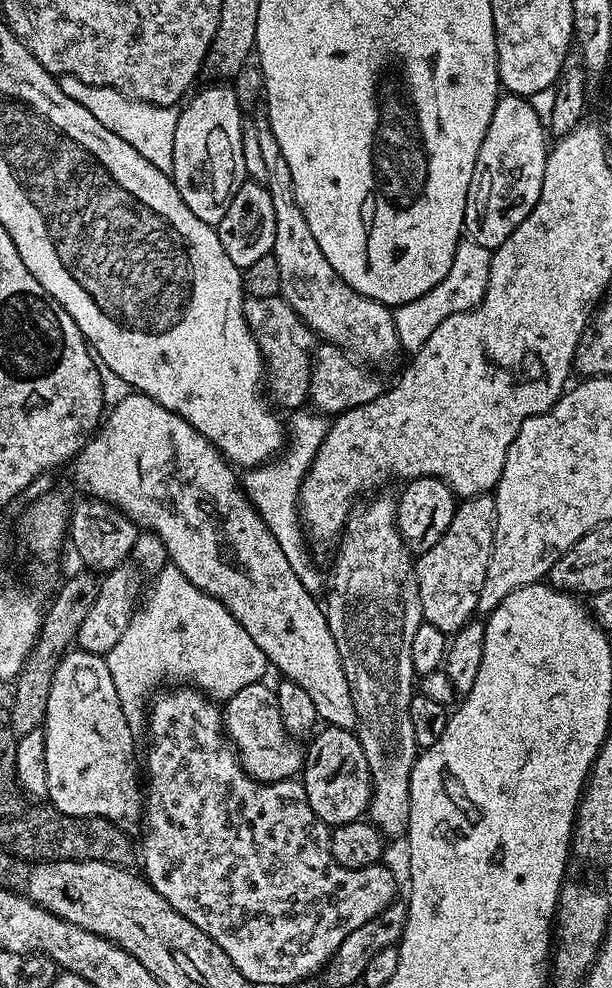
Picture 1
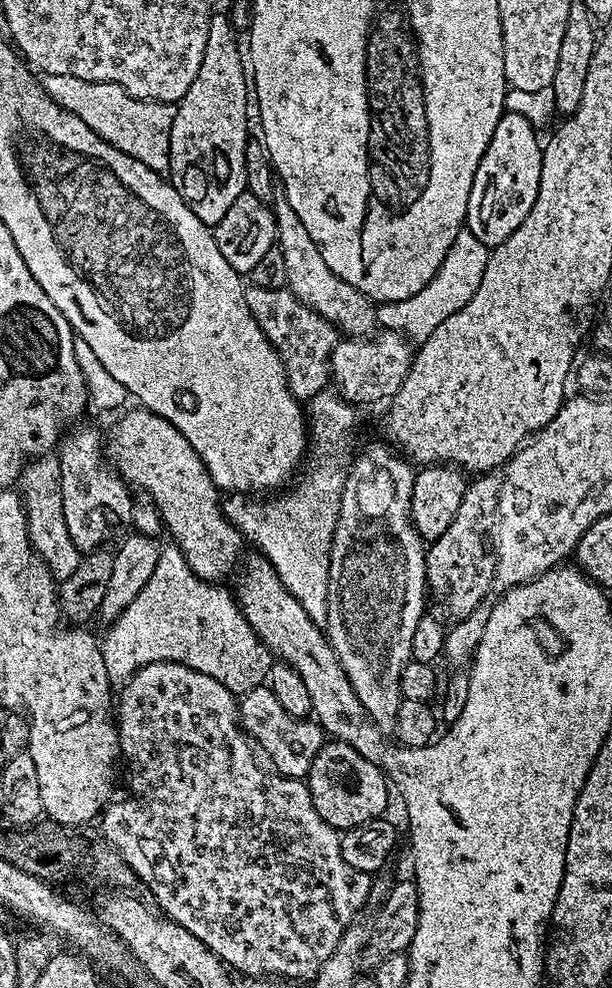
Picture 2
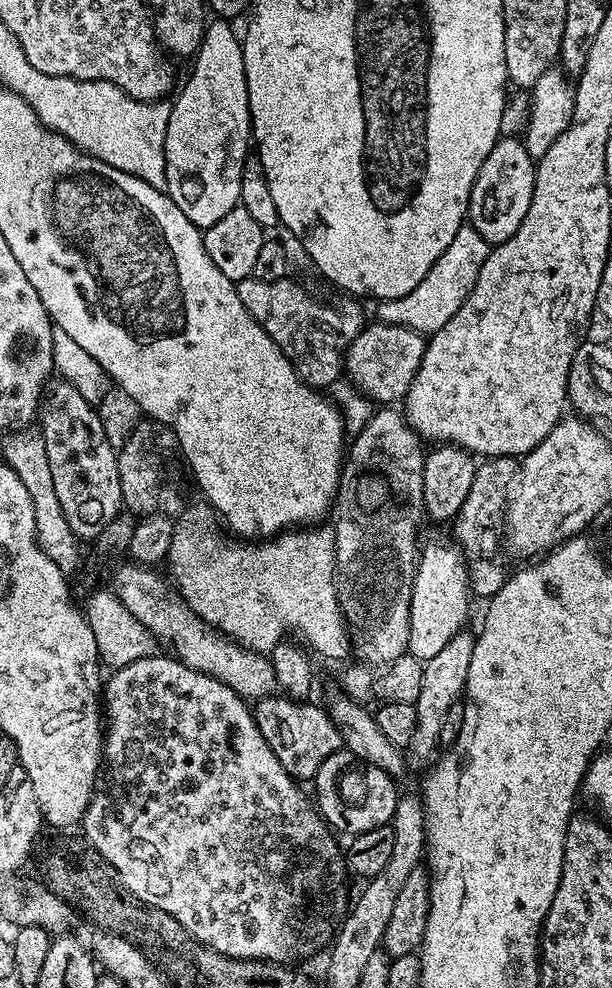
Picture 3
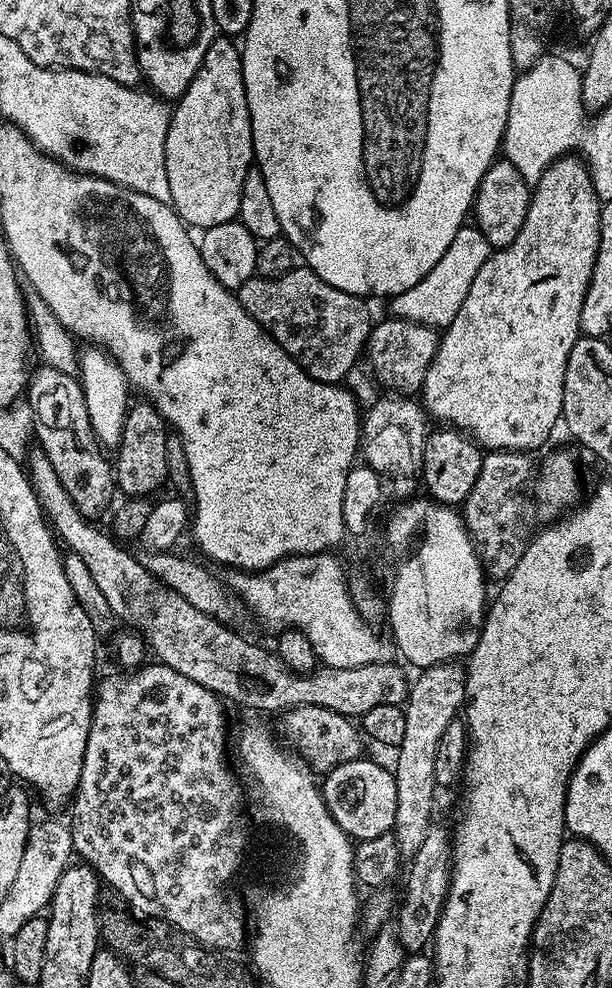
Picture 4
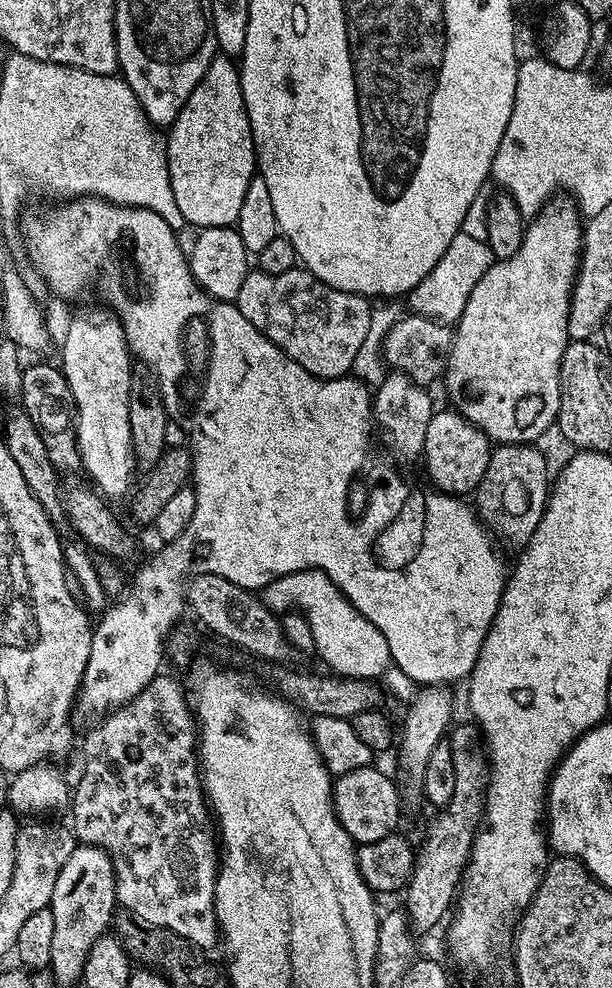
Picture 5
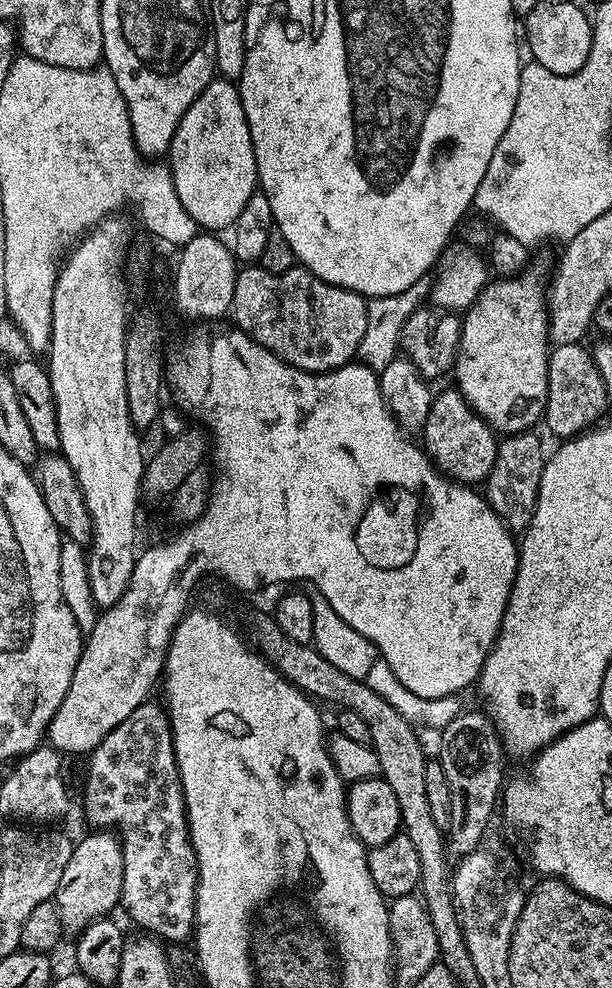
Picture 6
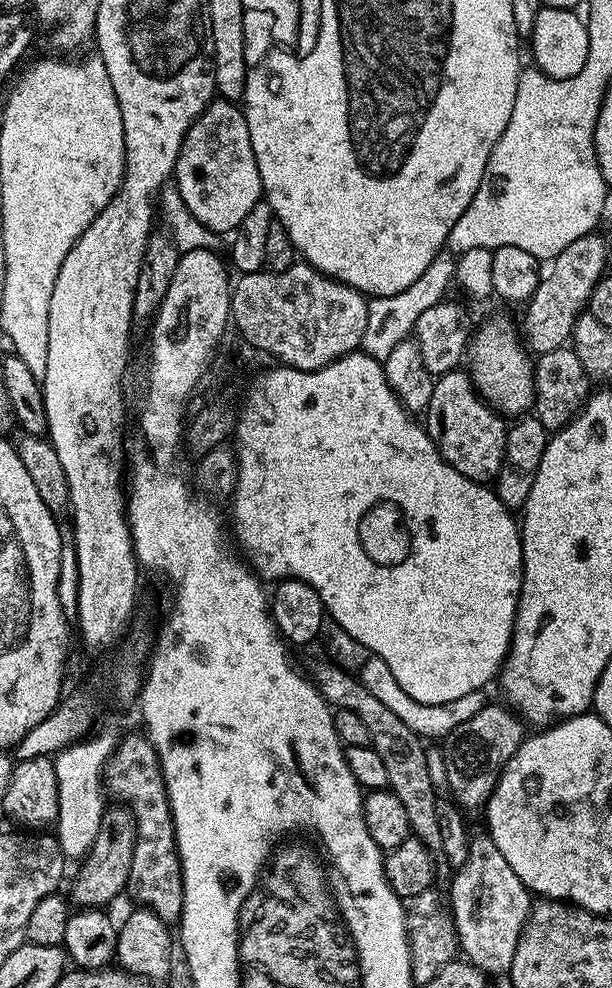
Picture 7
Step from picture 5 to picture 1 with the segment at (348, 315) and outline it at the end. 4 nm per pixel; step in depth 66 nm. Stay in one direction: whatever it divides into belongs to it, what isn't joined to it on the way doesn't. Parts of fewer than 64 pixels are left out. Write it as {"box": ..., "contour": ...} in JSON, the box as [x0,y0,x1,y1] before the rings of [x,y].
{"box":[244,295,318,410],"contour":[[[245,295],[244,317],[248,328],[260,347],[266,369],[266,388],[271,399],[284,407],[284,410],[295,410],[309,399],[312,387],[312,353],[318,343],[318,337],[306,322],[288,303],[283,296],[274,298],[254,298]]]}

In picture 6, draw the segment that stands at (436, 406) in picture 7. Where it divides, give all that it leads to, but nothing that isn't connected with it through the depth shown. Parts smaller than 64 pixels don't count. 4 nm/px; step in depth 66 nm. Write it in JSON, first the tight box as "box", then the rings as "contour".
{"box":[422,387,497,485],"contour":[[[455,387],[445,392],[437,391],[432,397],[430,414],[422,429],[423,447],[432,463],[458,484],[479,485],[487,481],[496,461],[497,433],[466,402],[466,398]]]}

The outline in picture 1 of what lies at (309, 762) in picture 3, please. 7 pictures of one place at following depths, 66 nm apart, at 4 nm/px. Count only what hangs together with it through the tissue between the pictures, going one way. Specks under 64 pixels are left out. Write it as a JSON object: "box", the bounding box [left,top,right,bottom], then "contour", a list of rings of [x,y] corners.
{"box":[222,682,305,784],"contour":[[[264,682],[251,684],[223,701],[222,723],[232,747],[240,758],[240,767],[263,784],[273,784],[275,780],[293,779],[303,769],[305,749],[301,745],[299,748],[296,745],[299,743],[289,736],[282,726],[276,693],[266,685]]]}

